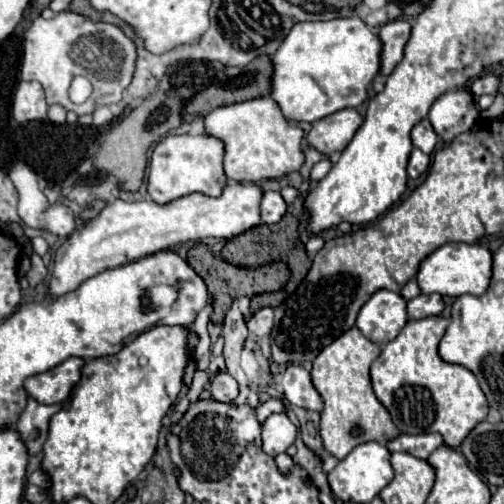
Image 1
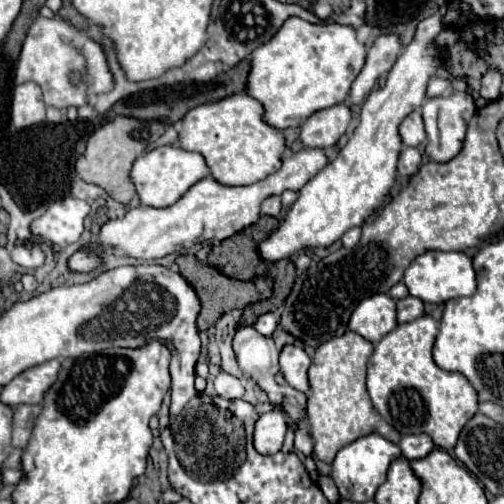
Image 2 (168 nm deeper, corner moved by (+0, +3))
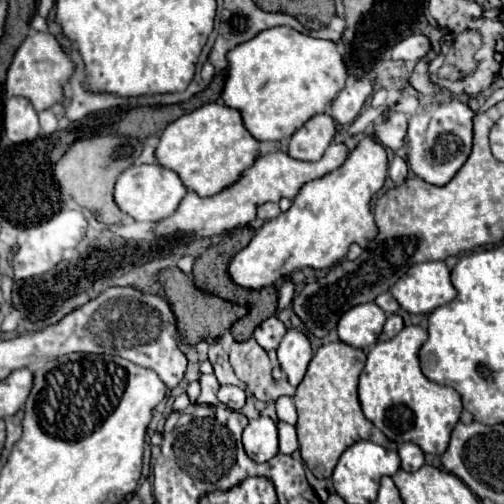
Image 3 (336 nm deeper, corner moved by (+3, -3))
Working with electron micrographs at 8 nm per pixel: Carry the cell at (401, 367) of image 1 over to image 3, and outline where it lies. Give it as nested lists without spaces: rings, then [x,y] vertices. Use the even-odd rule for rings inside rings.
[[[405,326],[395,338],[377,342],[369,354],[359,378],[359,402],[365,416],[395,444],[415,442],[427,454],[443,454],[451,440],[451,430],[459,422],[461,396],[437,382],[431,382],[419,364],[419,350],[427,340],[421,326]]]

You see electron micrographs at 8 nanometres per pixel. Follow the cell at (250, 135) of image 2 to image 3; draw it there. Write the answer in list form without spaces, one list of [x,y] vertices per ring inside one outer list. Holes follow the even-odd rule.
[[[211,102],[171,122],[161,134],[155,154],[159,164],[175,170],[187,188],[199,196],[215,196],[241,180],[243,172],[255,164],[261,150],[259,142],[245,128],[239,110]]]

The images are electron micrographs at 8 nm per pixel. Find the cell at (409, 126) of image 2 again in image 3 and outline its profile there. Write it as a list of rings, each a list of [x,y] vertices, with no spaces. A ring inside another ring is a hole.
[[[403,112],[391,114],[389,120],[373,124],[373,134],[383,146],[387,146],[391,150],[403,148],[405,138],[407,138],[407,116]]]

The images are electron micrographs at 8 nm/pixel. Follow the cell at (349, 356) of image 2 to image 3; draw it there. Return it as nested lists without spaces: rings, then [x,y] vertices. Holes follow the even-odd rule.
[[[345,342],[323,344],[313,354],[313,360],[309,362],[309,370],[303,382],[297,386],[297,394],[293,400],[299,414],[299,422],[297,422],[297,438],[301,446],[299,450],[307,468],[317,478],[329,478],[339,456],[359,440],[371,440],[375,444],[381,444],[383,448],[397,450],[395,442],[391,442],[377,426],[373,426],[361,410],[357,384],[365,362],[367,362],[367,354],[359,348],[353,348]]]

